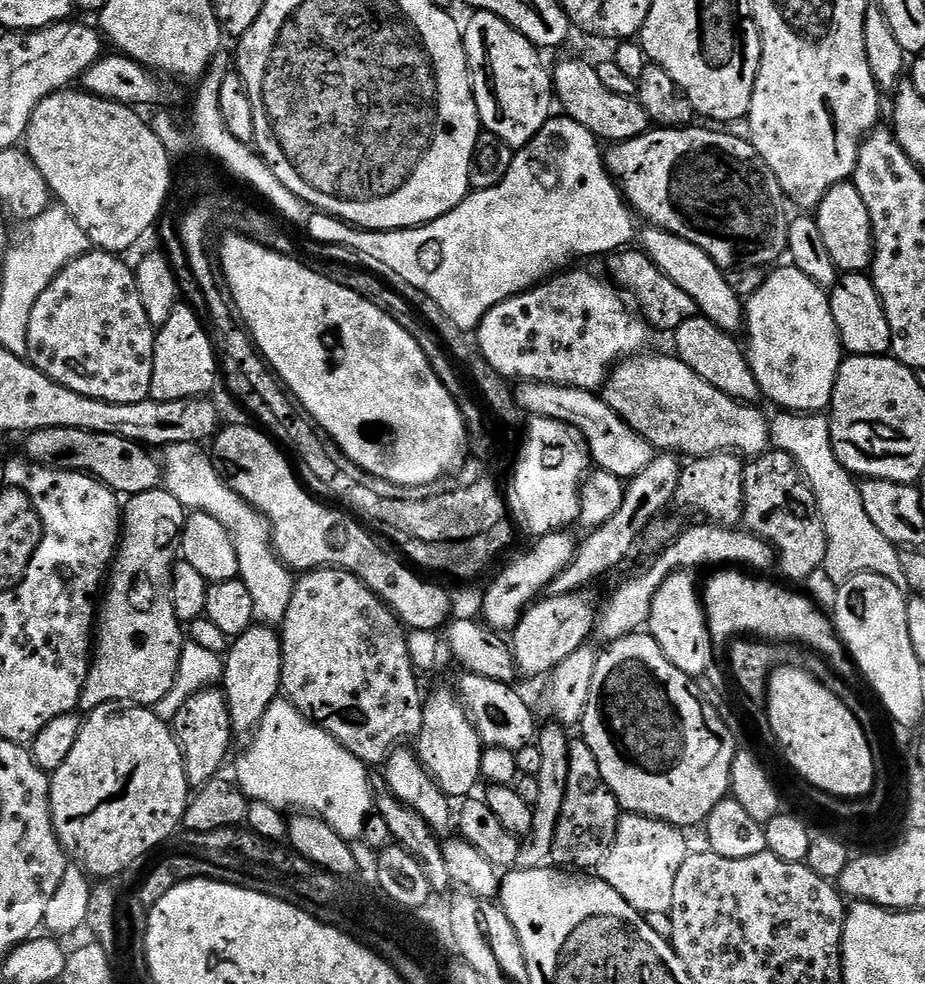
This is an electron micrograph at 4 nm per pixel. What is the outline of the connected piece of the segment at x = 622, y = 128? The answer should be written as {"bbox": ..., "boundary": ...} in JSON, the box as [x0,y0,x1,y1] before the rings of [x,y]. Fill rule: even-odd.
{"bbox":[550,58,650,142],"boundary":[[[581,58],[564,60],[550,72],[552,91],[555,99],[562,107],[563,115],[568,116],[578,126],[586,126],[601,142],[619,142],[638,138],[643,132],[649,131],[650,121],[646,110],[636,96],[614,94],[614,90],[606,90],[602,82],[598,82],[596,66],[588,64]]]}

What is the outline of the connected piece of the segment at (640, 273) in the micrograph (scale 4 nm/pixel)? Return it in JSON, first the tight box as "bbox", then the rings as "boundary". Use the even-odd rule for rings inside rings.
{"bbox":[607,250,698,334],"boundary":[[[632,250],[621,251],[615,258],[607,261],[607,263],[609,262],[608,268],[612,271],[610,273],[611,279],[621,289],[626,290],[640,315],[648,321],[653,329],[661,328],[662,331],[668,332],[668,334],[675,333],[676,328],[682,326],[682,322],[686,322],[698,314],[694,298],[690,298],[690,294],[686,294],[686,290],[682,290],[682,286],[675,284],[652,261],[647,252],[643,250],[628,251]]]}

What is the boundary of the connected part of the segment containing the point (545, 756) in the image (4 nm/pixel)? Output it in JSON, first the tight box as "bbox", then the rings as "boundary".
{"bbox":[518,723,570,868],"boundary":[[[559,723],[556,724],[549,728],[541,727],[538,732],[540,769],[536,772],[536,800],[531,801],[532,830],[518,848],[520,868],[541,868],[552,860],[554,834],[562,812],[562,802],[565,801],[566,778],[570,776],[570,736],[559,728]]]}

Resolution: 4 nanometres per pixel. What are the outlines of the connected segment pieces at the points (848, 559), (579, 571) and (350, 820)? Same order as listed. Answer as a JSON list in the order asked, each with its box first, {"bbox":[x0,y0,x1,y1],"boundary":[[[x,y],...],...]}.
[{"bbox":[770,410,906,585],"boundary":[[[780,410],[770,420],[770,440],[779,451],[790,454],[800,467],[801,474],[812,487],[816,496],[816,508],[826,530],[828,553],[822,568],[830,579],[843,582],[859,572],[877,572],[890,582],[906,585],[906,574],[902,574],[902,562],[897,545],[891,544],[870,522],[870,514],[866,514],[866,506],[862,506],[860,484],[848,472],[842,462],[834,454],[832,435],[828,425],[829,417],[811,412],[790,412]]]},{"bbox":[550,454,682,595],"boundary":[[[656,454],[652,461],[637,476],[627,481],[624,489],[622,506],[613,518],[593,529],[577,545],[575,558],[564,568],[560,575],[552,581],[550,588],[555,595],[579,591],[587,587],[592,580],[604,575],[612,568],[620,565],[630,554],[635,542],[641,539],[645,529],[657,519],[668,504],[676,499],[682,460],[676,454]]]},{"bbox":[238,698,374,842],"boundary":[[[273,698],[269,702],[268,707],[264,710],[264,715],[260,717],[258,723],[255,725],[251,736],[252,741],[249,742],[248,749],[240,756],[240,780],[238,779],[239,787],[242,789],[244,795],[248,797],[249,801],[258,800],[260,802],[266,802],[270,806],[281,810],[296,808],[292,810],[303,810],[305,813],[320,816],[340,837],[349,842],[356,842],[356,839],[359,841],[363,837],[364,821],[369,817],[374,808],[374,784],[373,781],[368,781],[369,765],[364,764],[348,748],[344,748],[325,728],[321,728],[319,724],[312,723],[287,698]]]}]

